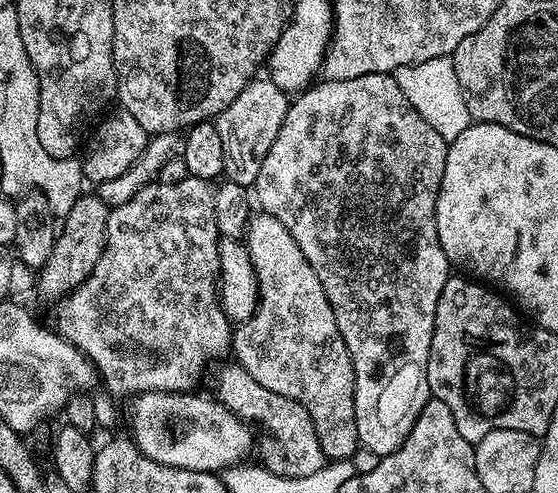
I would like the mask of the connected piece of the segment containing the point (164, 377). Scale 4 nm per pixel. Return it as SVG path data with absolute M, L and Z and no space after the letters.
M187 178L178 181L174 185L166 185L159 181L153 181L138 189L125 204L111 208L108 212L108 224L106 225L106 245L102 249L102 257L98 257L98 265L82 281L80 287L75 287L72 294L65 295L63 299L55 304L56 324L54 330L61 335L67 343L74 346L87 355L93 368L97 372L104 374L104 379L108 382L108 387L116 395L128 395L135 397L141 395L143 391L183 391L191 392L192 387L200 379L200 374L204 371L204 366L211 359L220 359L226 356L232 349L233 324L229 323L224 315L224 310L220 308L218 298L218 280L220 278L220 241L221 234L218 225L214 221L214 193L215 186L206 179Z

